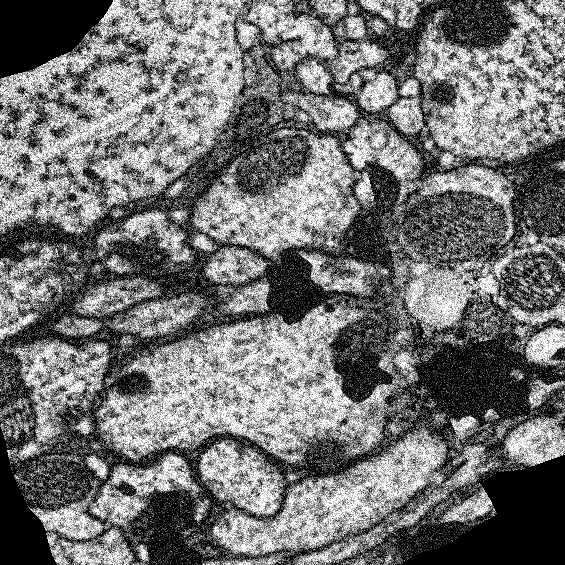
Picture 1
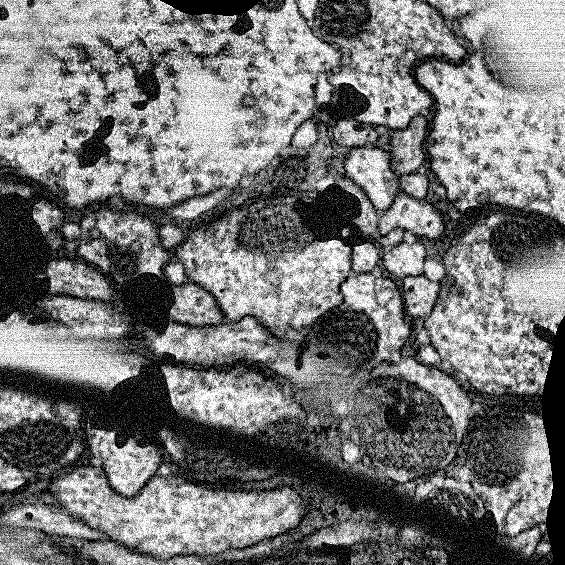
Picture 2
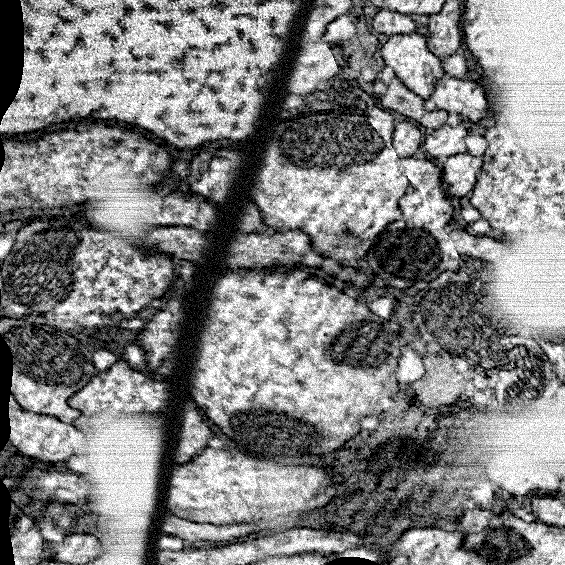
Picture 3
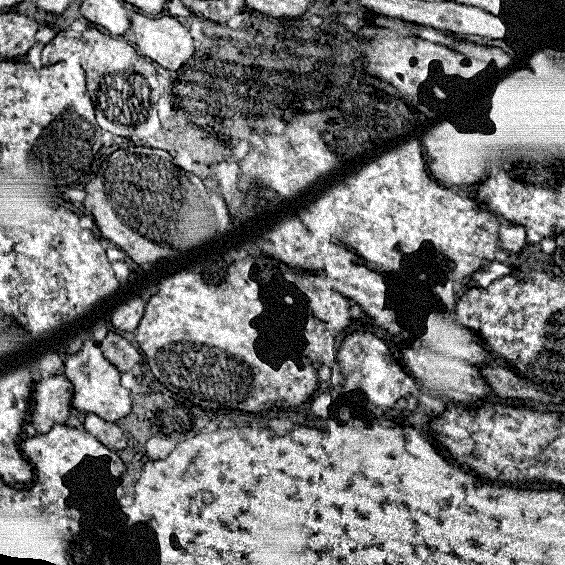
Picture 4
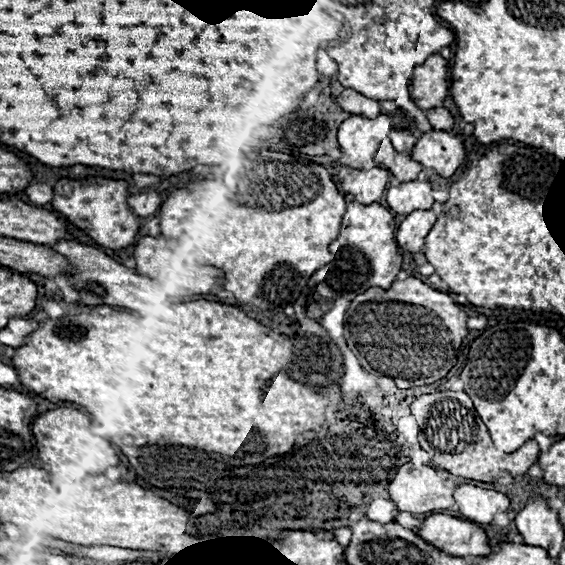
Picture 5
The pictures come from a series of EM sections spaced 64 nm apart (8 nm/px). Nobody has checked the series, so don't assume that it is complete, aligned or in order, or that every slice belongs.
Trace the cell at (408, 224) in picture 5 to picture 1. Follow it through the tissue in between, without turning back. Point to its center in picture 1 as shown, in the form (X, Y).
(407, 114)

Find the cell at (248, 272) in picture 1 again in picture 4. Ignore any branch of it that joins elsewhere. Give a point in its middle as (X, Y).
(320, 342)

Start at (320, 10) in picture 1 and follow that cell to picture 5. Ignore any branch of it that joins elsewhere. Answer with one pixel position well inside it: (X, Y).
(430, 83)

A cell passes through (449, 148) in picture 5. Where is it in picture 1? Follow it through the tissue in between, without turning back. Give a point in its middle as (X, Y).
(353, 57)

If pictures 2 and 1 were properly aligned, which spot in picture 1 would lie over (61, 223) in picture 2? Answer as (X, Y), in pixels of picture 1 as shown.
(73, 255)

